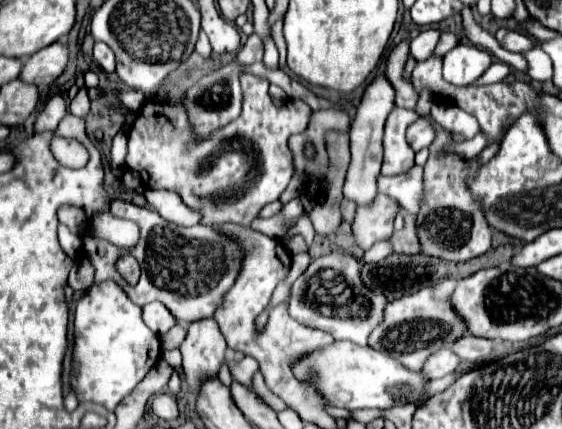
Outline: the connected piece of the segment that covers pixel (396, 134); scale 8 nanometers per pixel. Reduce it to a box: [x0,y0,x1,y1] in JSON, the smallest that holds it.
[382,108,420,174]

